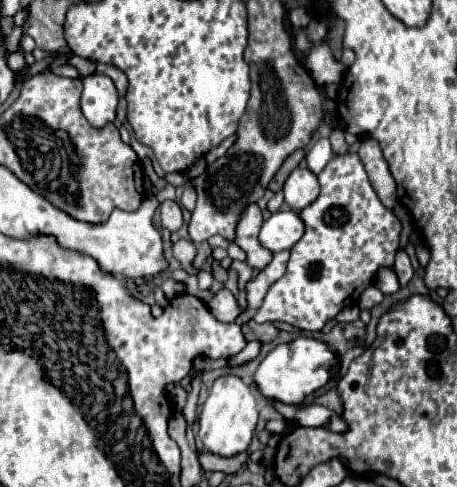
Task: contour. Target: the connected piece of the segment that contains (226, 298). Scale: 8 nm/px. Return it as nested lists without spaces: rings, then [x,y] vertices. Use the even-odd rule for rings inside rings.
[[[225,288],[219,290],[219,292],[213,296],[211,302],[209,302],[209,310],[211,310],[211,314],[213,314],[219,322],[233,322],[235,316],[241,312],[241,308],[237,306],[233,294],[231,294],[229,290],[225,290]]]

